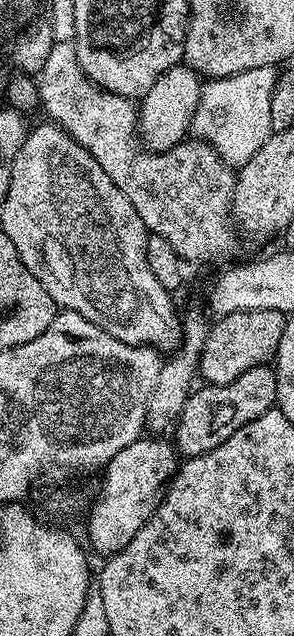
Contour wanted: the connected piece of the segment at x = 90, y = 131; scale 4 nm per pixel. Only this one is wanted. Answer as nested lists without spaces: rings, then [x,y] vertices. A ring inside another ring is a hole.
[[[56,41],[45,59],[43,68],[37,74],[39,103],[42,112],[47,112],[52,122],[59,125],[77,143],[88,149],[97,159],[101,171],[113,179],[113,183],[133,203],[133,211],[141,215],[148,234],[166,239],[184,262],[219,261],[235,249],[236,226],[233,224],[232,197],[236,182],[236,170],[221,159],[212,145],[198,139],[187,139],[160,153],[146,148],[139,135],[139,110],[130,97],[122,97],[101,88],[85,75],[77,59],[74,44]]]

